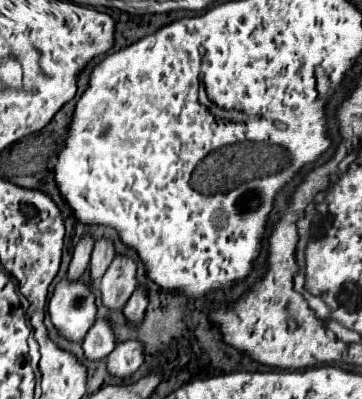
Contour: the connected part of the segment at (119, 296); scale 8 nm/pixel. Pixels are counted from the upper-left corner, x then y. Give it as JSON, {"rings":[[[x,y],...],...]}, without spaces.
{"rings":[[[116,254],[116,258],[110,262],[106,274],[100,280],[104,304],[112,310],[124,308],[136,286],[136,260],[126,254]]]}

